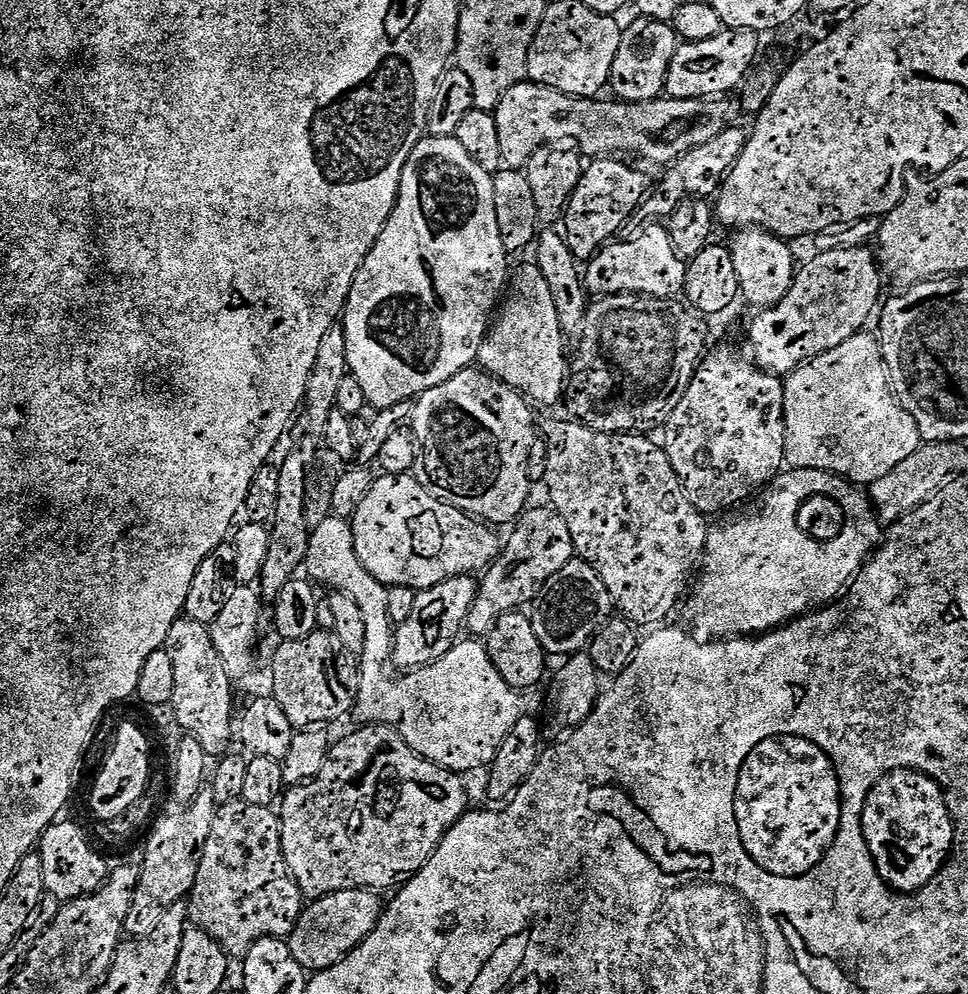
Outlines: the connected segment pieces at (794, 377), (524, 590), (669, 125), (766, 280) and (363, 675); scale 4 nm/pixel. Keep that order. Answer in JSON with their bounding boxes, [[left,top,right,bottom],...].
[[784,332,922,486],[466,507,576,637],[494,82,737,170],[730,228,798,309],[306,514,522,774]]

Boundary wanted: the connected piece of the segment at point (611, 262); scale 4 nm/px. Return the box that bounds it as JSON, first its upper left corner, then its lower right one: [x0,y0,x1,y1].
[582,227,688,300]

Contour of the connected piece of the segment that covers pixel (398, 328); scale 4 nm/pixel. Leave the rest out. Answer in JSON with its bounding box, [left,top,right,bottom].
[342,135,510,410]

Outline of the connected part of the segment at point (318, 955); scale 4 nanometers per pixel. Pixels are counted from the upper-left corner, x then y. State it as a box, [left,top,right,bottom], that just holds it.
[287,888,382,973]

